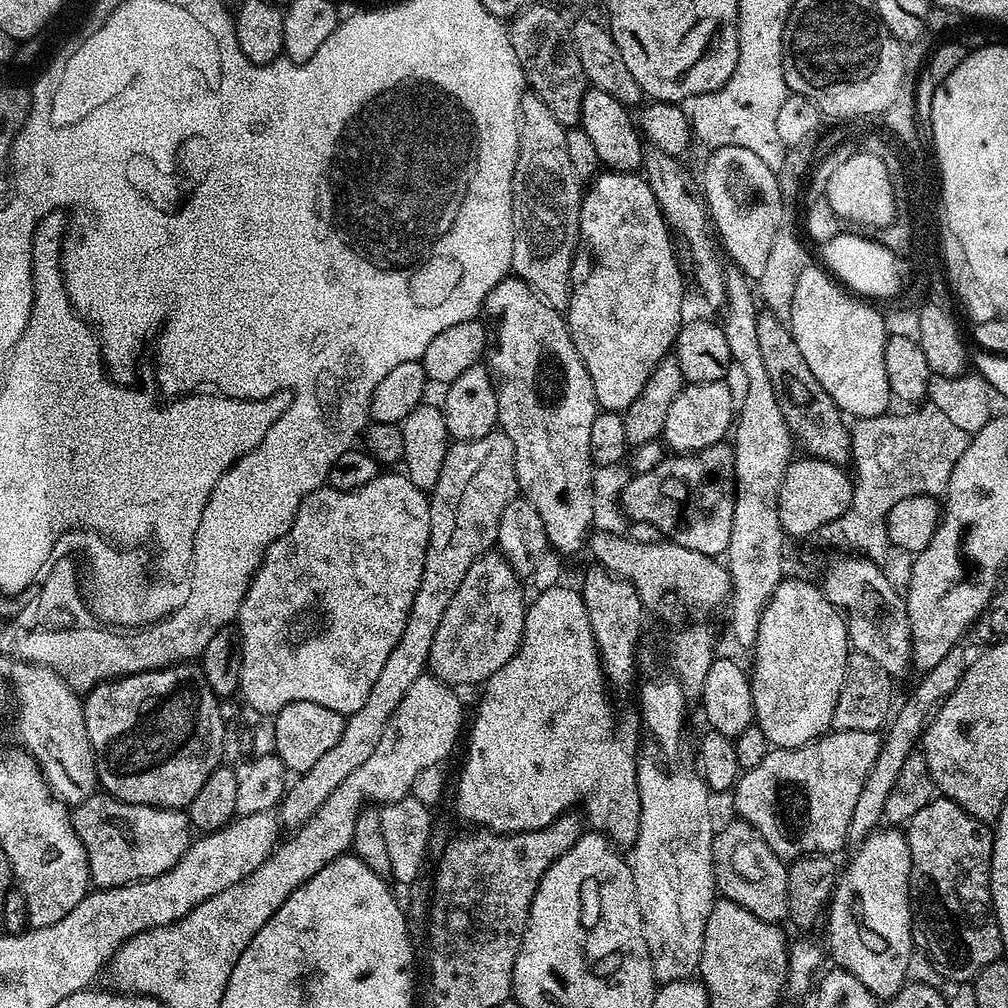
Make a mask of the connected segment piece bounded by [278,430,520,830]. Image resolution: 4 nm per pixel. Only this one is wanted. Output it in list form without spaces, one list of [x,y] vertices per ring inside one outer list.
[[[494,431],[486,434],[486,438],[477,440],[461,440],[449,443],[446,462],[442,462],[442,474],[438,476],[438,482],[432,488],[428,505],[430,506],[430,538],[428,539],[428,549],[424,559],[424,569],[422,570],[422,582],[414,596],[414,602],[410,608],[406,630],[402,638],[398,640],[398,646],[390,652],[390,658],[386,660],[386,666],[382,666],[382,674],[378,674],[378,679],[374,682],[370,694],[366,697],[366,702],[362,710],[354,710],[351,716],[347,717],[342,730],[342,738],[338,738],[338,743],[328,751],[323,758],[318,758],[310,770],[301,773],[287,788],[284,797],[278,806],[278,816],[281,823],[290,830],[299,829],[320,809],[326,800],[360,766],[374,754],[383,732],[386,730],[386,722],[398,710],[398,702],[406,698],[406,690],[414,686],[414,682],[422,675],[425,675],[430,646],[436,637],[438,622],[442,622],[442,614],[446,614],[446,606],[450,606],[450,598],[462,586],[462,578],[466,578],[466,570],[474,566],[474,562],[485,552],[489,551],[496,544],[498,534],[498,522],[502,518],[502,512],[506,506],[510,506],[512,500],[517,499],[520,487],[516,481],[516,464],[512,460],[514,446],[510,438],[502,431]]]

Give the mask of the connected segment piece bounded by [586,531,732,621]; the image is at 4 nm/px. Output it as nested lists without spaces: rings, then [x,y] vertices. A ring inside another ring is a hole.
[[[593,531],[586,541],[587,551],[592,551],[592,556],[599,567],[607,572],[621,576],[628,580],[630,586],[638,592],[638,598],[643,602],[645,609],[660,608],[664,604],[664,616],[668,620],[687,621],[691,612],[712,612],[729,603],[732,594],[732,579],[727,567],[715,556],[703,556],[698,550],[686,550],[686,546],[678,546],[661,538],[658,542],[634,542],[627,535],[615,536],[612,532]]]

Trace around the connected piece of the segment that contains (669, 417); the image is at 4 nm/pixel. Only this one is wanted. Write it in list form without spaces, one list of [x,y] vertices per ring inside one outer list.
[[[723,379],[718,382],[685,383],[666,413],[663,443],[676,454],[695,454],[719,444],[733,427],[735,408],[730,386],[726,386]]]

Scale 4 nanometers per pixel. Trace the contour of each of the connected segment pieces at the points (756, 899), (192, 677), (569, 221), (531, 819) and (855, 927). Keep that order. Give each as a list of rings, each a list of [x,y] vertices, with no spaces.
[[[739,818],[733,819],[733,821],[733,824],[726,825],[721,832],[719,829],[712,837],[712,861],[714,862],[717,893],[723,899],[750,910],[750,914],[754,914],[754,918],[762,918],[762,922],[780,924],[787,921],[788,864],[781,860],[778,854],[774,854],[774,850],[770,850],[770,846],[766,846],[766,842],[758,834],[758,830],[754,830],[754,826],[750,826],[745,820]]]
[[[185,662],[171,664],[168,668],[159,668],[153,672],[139,672],[133,676],[119,676],[116,680],[108,680],[93,688],[83,697],[84,717],[86,718],[86,734],[90,738],[92,753],[96,759],[96,779],[99,787],[107,795],[115,796],[117,800],[125,800],[128,804],[150,804],[154,808],[187,809],[198,790],[205,785],[206,780],[215,768],[222,764],[224,756],[224,716],[220,713],[221,701],[210,690],[206,682],[206,674],[200,669],[199,663]]]
[[[525,91],[520,103],[520,149],[518,162],[514,166],[512,183],[512,221],[514,222],[514,250],[512,251],[512,272],[533,288],[550,307],[567,309],[572,293],[572,263],[570,258],[578,258],[580,244],[580,202],[582,184],[576,179],[576,171],[570,166],[566,155],[566,130],[550,114],[546,102],[538,94]]]
[[[557,586],[535,593],[536,601],[527,605],[524,613],[524,637],[520,643],[520,649],[483,685],[484,697],[476,708],[476,721],[472,724],[472,733],[468,736],[468,757],[464,760],[464,769],[460,772],[460,781],[456,784],[456,812],[464,820],[472,824],[480,824],[481,829],[501,834],[513,832],[533,832],[535,828],[545,828],[550,822],[554,822],[559,816],[565,815],[575,804],[584,803],[588,811],[586,820],[595,831],[607,836],[613,845],[631,846],[636,842],[636,835],[640,829],[640,795],[638,794],[638,782],[636,781],[636,765],[638,763],[638,751],[636,752],[636,728],[632,724],[620,724],[616,728],[616,716],[612,713],[612,704],[608,701],[609,685],[604,678],[604,672],[600,669],[600,655],[594,642],[594,634],[590,630],[590,622],[586,614],[584,597],[579,591],[572,588]]]
[[[884,826],[875,832],[871,832],[865,840],[859,841],[857,848],[860,849],[853,854],[852,861],[848,864],[848,869],[846,869],[845,872],[843,869],[843,871],[839,873],[836,888],[832,892],[831,901],[826,909],[826,924],[828,920],[828,940],[826,939],[826,948],[830,953],[831,963],[835,965],[835,967],[846,969],[854,978],[858,978],[858,982],[862,982],[862,986],[866,986],[866,990],[870,990],[870,994],[874,994],[877,1000],[887,1002],[900,993],[906,981],[909,979],[908,967],[910,966],[910,958],[914,951],[914,941],[912,938],[914,905],[910,899],[910,889],[912,887],[910,846],[908,845],[908,837],[903,831],[897,830],[892,826]]]

